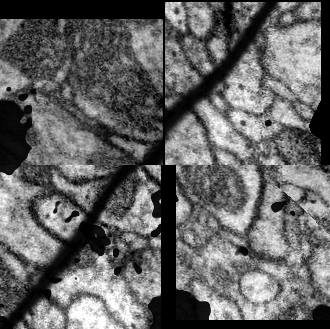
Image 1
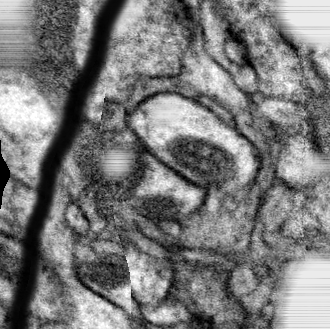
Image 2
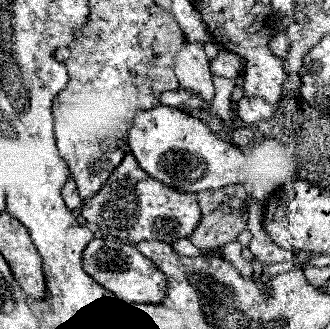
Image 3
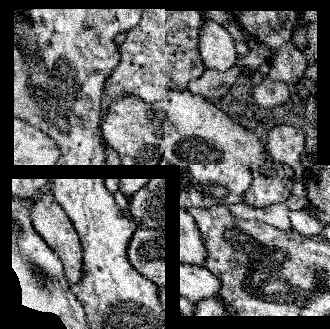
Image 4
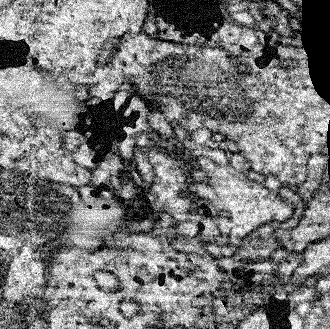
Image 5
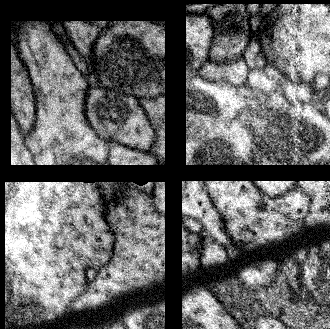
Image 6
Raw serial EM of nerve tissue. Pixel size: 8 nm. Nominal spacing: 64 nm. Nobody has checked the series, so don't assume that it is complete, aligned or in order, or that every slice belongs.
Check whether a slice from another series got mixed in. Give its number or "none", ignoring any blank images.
5

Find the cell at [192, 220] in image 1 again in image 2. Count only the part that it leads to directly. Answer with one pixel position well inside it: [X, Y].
[224, 227]

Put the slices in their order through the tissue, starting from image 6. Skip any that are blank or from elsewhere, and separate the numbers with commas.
6, 4, 3, 2, 1

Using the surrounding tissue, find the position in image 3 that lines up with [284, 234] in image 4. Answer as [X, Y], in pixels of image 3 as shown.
[238, 269]

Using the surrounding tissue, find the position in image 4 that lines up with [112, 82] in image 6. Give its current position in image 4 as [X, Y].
[155, 225]

